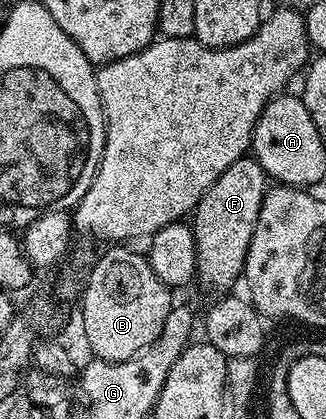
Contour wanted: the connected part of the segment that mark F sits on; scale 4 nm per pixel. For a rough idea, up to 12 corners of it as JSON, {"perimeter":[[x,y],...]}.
{"perimeter":[[239,158],[191,214],[198,282],[229,291],[245,272],[267,192]]}

